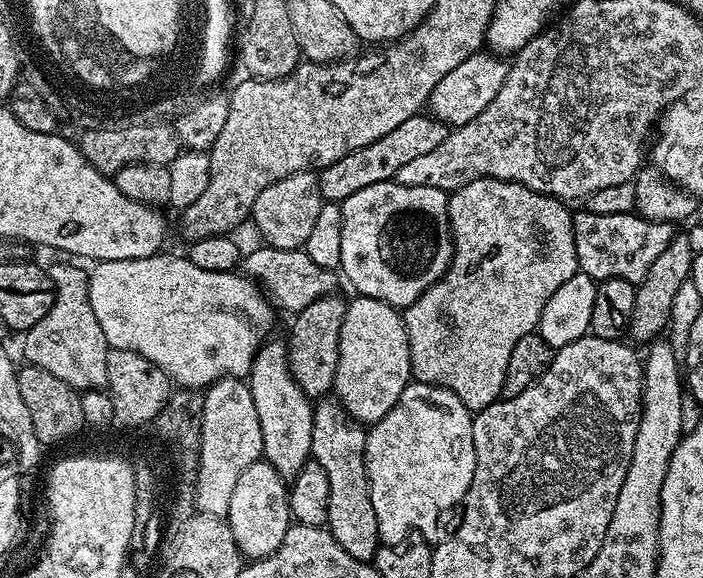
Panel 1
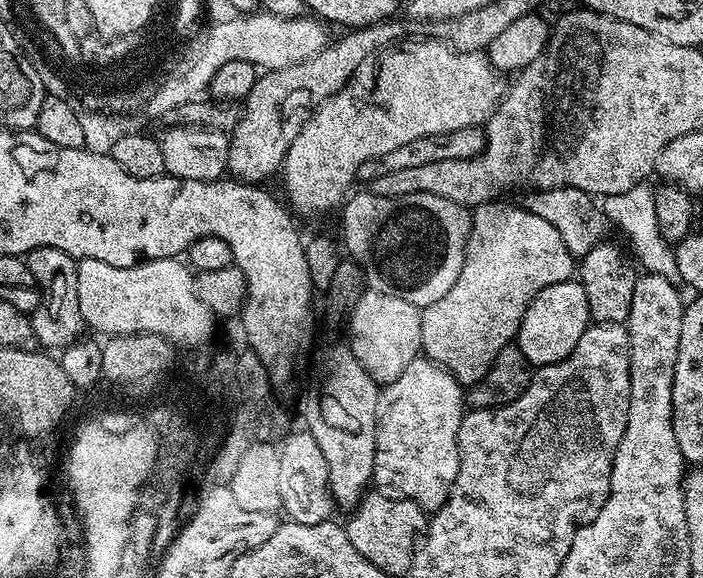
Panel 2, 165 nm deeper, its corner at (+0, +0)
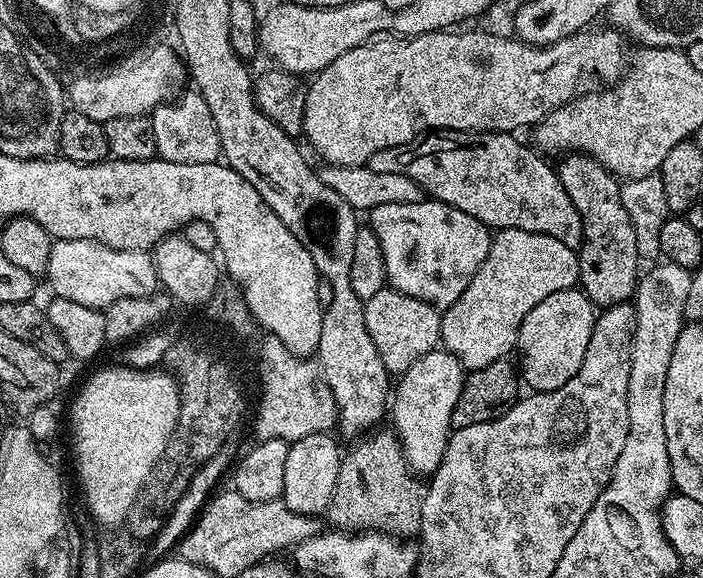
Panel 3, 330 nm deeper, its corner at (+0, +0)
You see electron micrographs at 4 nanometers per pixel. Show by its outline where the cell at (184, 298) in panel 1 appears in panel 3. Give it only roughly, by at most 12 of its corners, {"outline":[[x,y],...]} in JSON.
{"outline":[[56,240],[53,297],[109,308],[157,291],[148,252]]}

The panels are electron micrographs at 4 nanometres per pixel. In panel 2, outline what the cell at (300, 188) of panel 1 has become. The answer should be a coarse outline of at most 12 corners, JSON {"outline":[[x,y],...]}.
{"outline":[[443,39],[377,52],[282,165],[293,209],[345,199],[367,160],[480,128],[506,80]]}

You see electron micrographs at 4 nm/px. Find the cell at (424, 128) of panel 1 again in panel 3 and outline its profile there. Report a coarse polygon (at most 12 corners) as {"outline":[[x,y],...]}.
{"outline":[[436,130],[378,150],[378,174],[490,230],[579,249],[555,167],[507,132]]}

